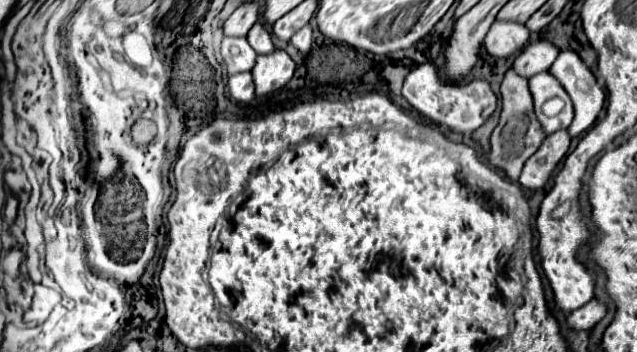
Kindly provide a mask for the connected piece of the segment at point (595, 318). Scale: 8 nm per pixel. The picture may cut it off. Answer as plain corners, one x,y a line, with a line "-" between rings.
593,298
591,302
587,302
585,306
581,306
579,310
573,310
569,316
569,324
577,330
589,330
593,328
597,322
601,322
607,314
607,304

